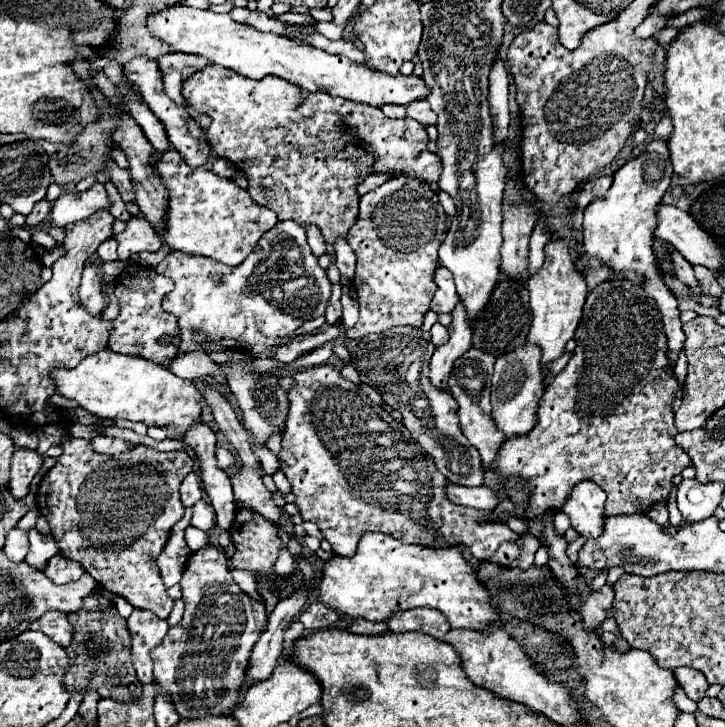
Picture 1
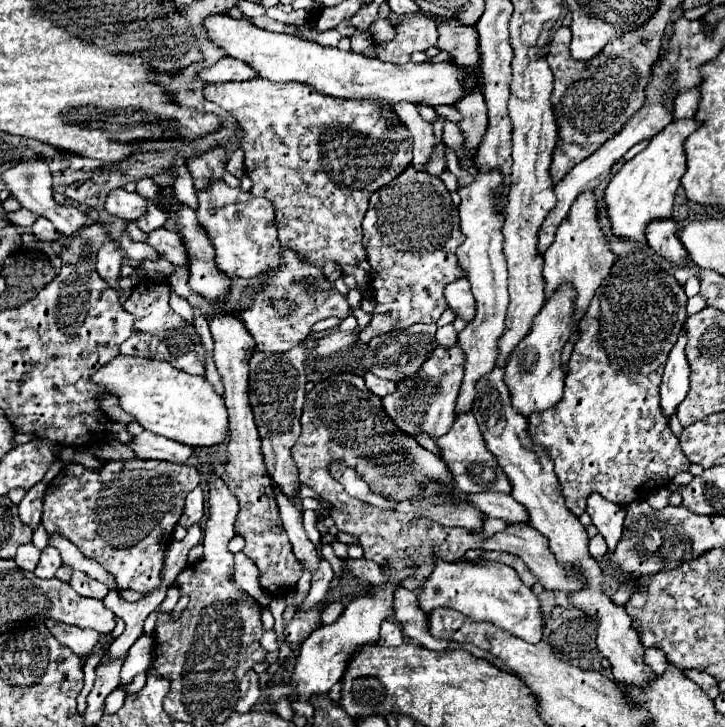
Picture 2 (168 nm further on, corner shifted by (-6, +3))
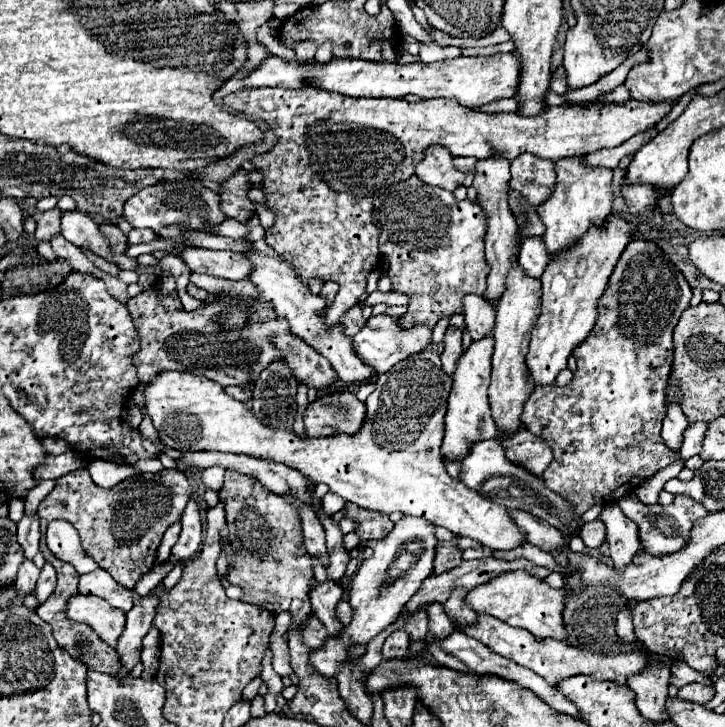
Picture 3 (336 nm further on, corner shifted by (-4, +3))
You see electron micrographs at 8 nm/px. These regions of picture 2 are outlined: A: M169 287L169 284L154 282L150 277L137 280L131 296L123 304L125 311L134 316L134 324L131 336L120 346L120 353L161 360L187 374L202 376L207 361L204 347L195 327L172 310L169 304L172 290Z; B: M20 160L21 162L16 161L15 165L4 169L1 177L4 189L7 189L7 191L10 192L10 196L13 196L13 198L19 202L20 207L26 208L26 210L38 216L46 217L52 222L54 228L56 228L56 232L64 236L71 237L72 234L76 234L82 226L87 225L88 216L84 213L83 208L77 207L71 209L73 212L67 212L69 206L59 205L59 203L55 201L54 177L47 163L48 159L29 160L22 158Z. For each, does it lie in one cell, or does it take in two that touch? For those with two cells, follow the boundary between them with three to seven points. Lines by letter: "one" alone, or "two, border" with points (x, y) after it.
A: one
B: one

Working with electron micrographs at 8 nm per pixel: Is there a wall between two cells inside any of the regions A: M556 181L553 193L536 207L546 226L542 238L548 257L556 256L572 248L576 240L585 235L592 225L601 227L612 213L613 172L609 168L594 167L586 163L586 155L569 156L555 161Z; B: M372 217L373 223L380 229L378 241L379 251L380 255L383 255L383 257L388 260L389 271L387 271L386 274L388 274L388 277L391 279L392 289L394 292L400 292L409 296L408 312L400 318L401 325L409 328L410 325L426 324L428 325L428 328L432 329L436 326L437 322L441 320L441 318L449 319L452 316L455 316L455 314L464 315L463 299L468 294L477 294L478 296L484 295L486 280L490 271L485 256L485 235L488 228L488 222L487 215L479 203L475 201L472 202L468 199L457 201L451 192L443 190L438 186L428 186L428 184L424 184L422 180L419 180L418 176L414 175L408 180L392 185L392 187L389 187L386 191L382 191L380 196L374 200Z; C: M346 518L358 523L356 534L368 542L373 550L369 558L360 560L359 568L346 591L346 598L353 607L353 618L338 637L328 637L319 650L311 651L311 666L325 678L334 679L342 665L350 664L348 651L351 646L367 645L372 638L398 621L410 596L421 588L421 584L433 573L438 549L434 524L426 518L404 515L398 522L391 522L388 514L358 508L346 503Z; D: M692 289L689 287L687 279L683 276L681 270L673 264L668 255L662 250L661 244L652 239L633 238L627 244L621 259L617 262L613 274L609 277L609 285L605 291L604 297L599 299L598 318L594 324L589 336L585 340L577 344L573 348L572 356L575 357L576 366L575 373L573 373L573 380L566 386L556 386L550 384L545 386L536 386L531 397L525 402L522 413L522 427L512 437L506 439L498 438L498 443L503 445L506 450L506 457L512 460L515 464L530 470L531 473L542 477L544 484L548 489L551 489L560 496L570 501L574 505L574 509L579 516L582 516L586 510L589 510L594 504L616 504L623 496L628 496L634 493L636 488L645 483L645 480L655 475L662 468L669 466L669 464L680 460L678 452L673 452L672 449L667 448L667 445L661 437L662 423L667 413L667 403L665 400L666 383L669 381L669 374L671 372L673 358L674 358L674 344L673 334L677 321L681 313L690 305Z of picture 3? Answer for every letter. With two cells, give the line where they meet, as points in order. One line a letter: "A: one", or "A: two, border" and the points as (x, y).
A: one
B: one
C: two, border (394, 524), (383, 537), (371, 539), (368, 542)
D: two, border (522, 427), (538, 435), (551, 450), (552, 458), (541, 472), (542, 476)

